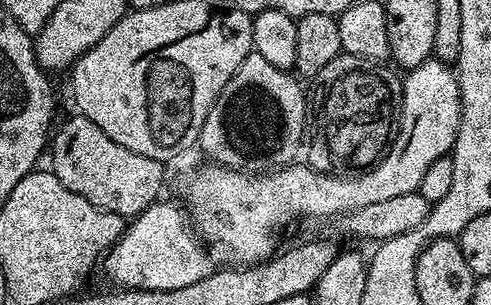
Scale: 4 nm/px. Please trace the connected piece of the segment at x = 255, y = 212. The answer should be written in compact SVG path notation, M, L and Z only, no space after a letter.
M437 59L420 63L402 77L402 109L398 112L396 132L386 152L373 167L357 175L350 175L354 177L333 177L332 174L326 173L327 171L312 169L305 163L291 163L265 175L238 173L235 169L224 168L223 165L206 163L191 179L190 186L186 189L185 204L188 206L192 224L215 262L225 263L230 267L245 267L268 261L275 256L279 248L278 237L274 233L280 232L285 225L290 225L301 217L337 219L343 213L368 207L371 203L381 203L399 195L417 193L420 179L424 179L428 167L432 167L436 159L447 156L453 150L461 110L462 92L458 86L457 72L447 62Z

